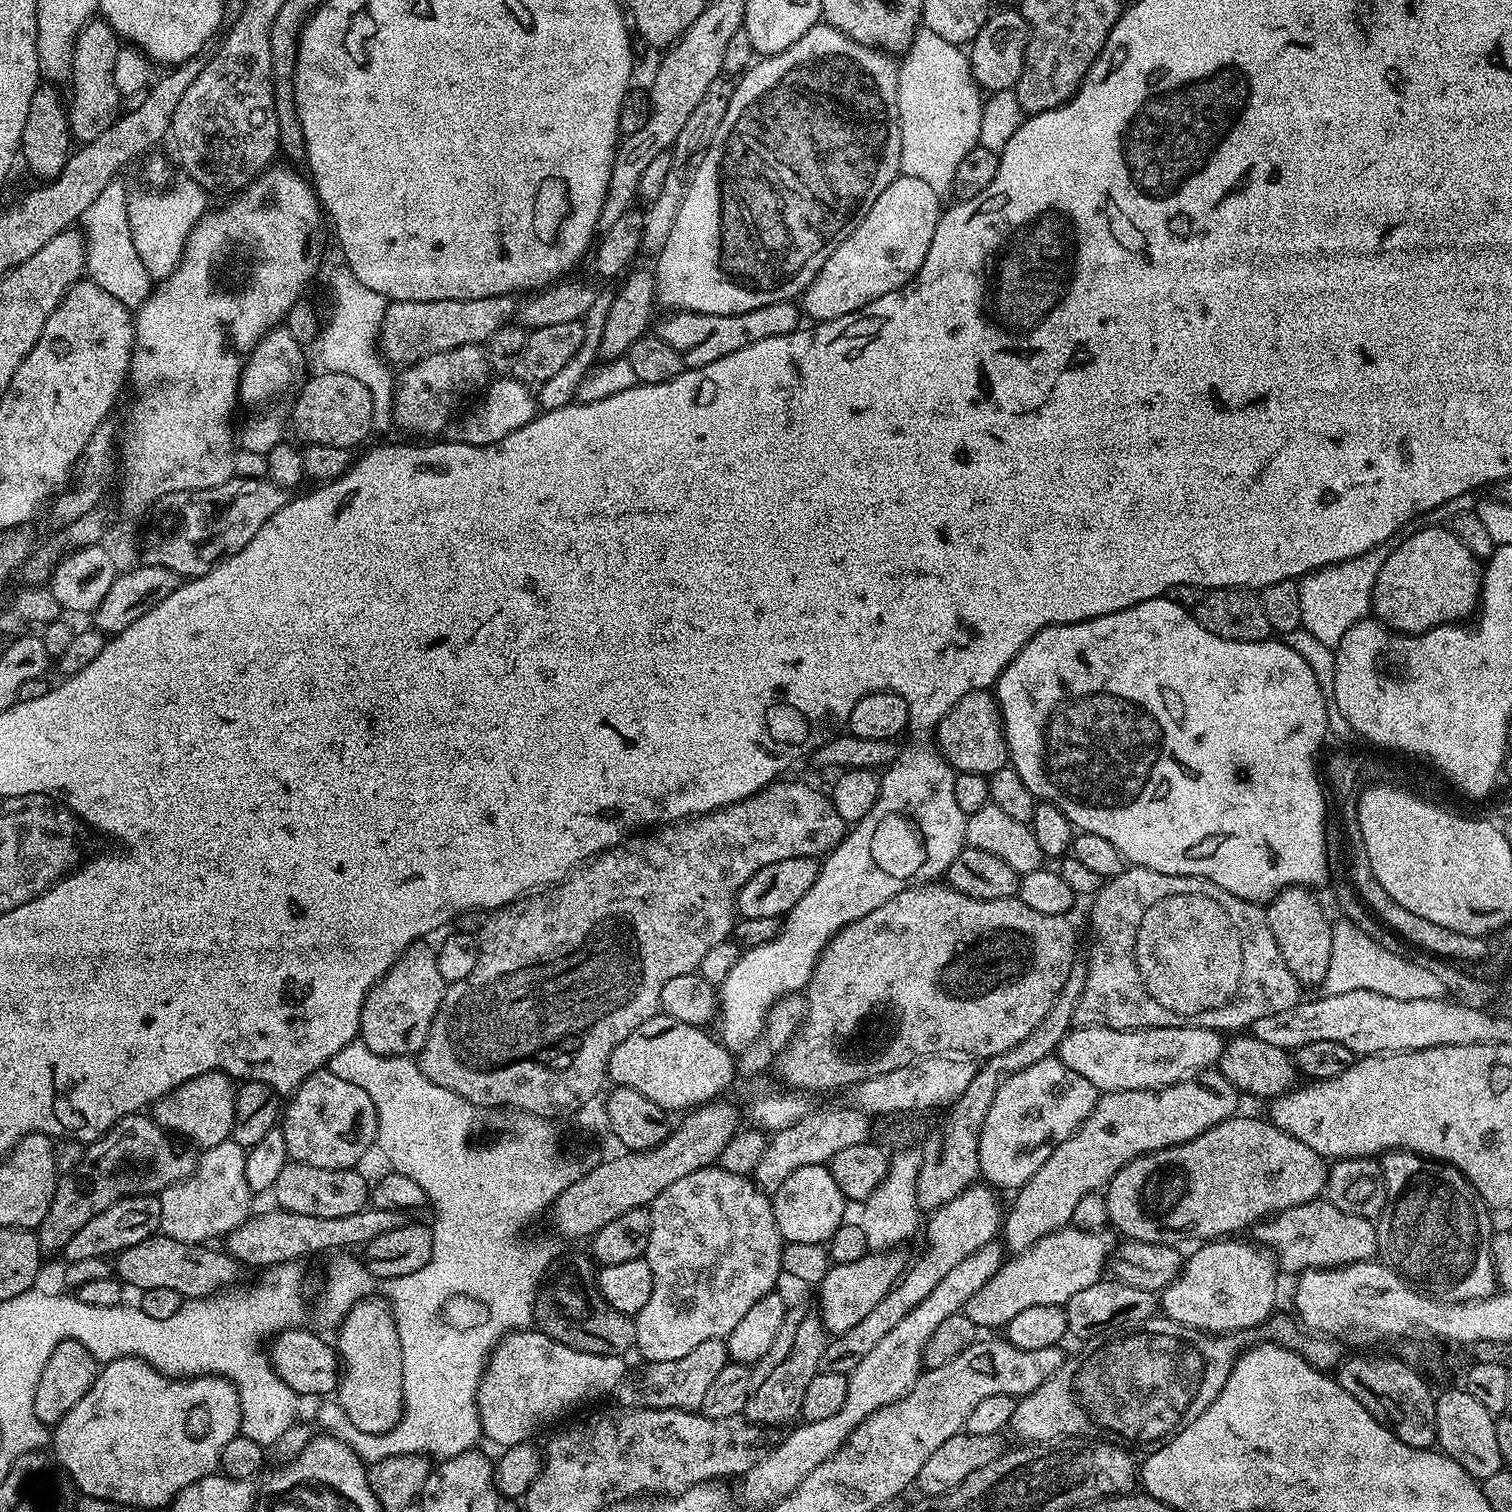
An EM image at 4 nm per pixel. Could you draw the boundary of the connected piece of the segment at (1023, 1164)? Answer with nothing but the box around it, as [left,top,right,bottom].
[978,1058,1098,1190]

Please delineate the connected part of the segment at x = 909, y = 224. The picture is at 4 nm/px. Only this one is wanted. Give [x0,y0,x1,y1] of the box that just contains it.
[802,174,942,322]

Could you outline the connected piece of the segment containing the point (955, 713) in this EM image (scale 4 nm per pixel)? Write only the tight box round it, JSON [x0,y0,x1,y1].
[934,691,1009,776]

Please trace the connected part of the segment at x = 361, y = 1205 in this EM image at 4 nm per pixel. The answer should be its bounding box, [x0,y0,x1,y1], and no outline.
[275,1162,370,1218]

